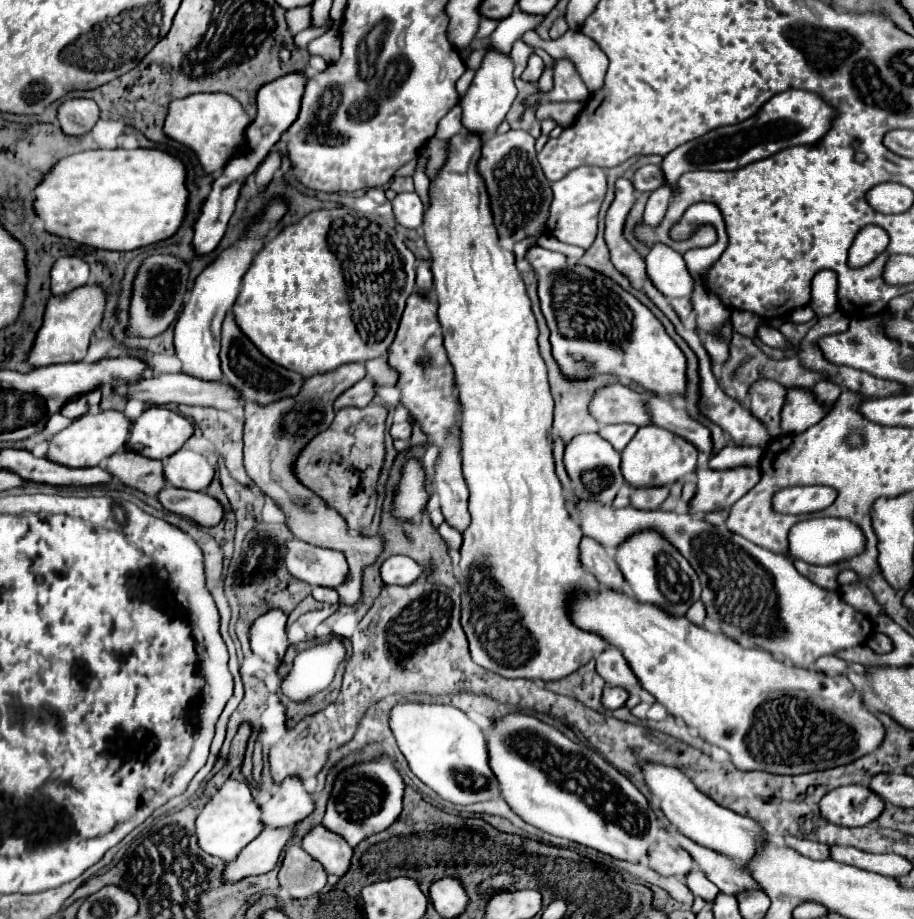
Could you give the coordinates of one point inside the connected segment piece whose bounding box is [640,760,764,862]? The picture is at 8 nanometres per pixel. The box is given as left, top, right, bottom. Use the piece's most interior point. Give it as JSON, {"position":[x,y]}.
{"position":[698,817]}

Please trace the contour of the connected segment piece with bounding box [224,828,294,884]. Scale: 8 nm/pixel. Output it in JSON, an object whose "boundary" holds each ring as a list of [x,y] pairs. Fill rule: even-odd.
{"boundary":[[[266,828],[260,832],[260,836],[256,836],[256,840],[252,840],[236,860],[226,862],[224,880],[228,880],[228,884],[234,884],[248,876],[270,872],[280,858],[280,850],[292,838],[292,834],[292,830],[280,828]]]}

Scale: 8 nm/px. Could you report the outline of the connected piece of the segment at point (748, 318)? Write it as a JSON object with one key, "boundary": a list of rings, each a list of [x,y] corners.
{"boundary":[[[742,310],[732,312],[732,328],[744,336],[754,338],[758,324],[760,324],[760,318],[750,312],[742,312]]]}

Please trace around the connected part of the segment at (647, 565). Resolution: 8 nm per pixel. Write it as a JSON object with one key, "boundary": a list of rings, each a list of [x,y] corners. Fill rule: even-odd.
{"boundary":[[[646,530],[646,532],[636,532],[636,536],[630,536],[616,548],[616,562],[628,580],[632,594],[640,602],[648,604],[658,604],[666,612],[674,616],[684,616],[686,610],[700,600],[700,582],[688,560],[672,546],[660,532],[656,530]]]}

